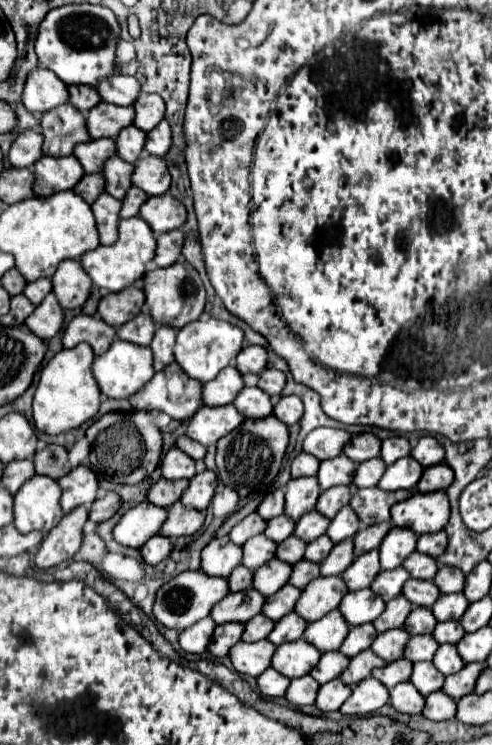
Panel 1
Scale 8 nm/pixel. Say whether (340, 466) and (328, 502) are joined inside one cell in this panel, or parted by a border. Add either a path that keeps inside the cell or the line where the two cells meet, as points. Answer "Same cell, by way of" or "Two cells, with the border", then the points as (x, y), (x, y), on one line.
Two cells, with the border (323, 491), (327, 490), (328, 488), (333, 488), (334, 486), (339, 485), (349, 486), (352, 488)

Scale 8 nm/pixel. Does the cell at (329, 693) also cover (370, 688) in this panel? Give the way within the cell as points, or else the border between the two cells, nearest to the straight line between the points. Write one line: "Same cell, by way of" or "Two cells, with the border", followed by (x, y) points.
Two cells, with the border (340, 711), (340, 708), (346, 703), (346, 700), (350, 698), (350, 696), (352, 695), (353, 687)

